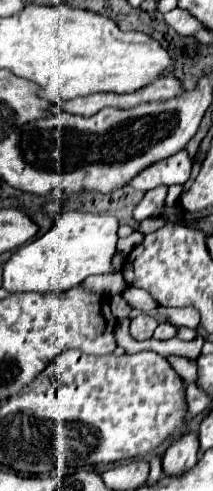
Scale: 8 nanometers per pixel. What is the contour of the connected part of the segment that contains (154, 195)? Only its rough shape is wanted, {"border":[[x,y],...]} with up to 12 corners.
{"border":[[164,186],[146,192],[134,208],[136,222],[146,220],[152,212],[164,206]]}

